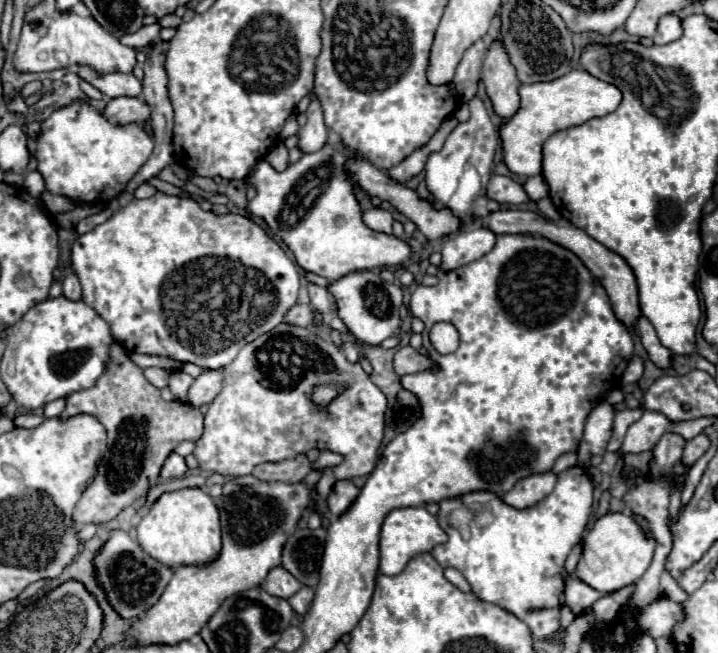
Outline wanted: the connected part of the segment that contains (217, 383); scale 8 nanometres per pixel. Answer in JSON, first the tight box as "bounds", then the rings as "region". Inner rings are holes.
{"bounds":[189,370,223,406],"region":[[[205,370],[189,388],[189,402],[193,406],[203,406],[213,402],[213,398],[223,388],[223,370]]]}

